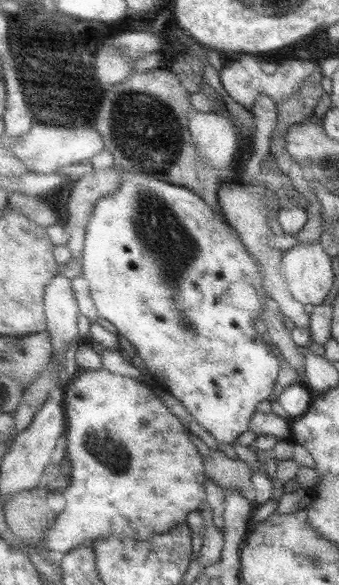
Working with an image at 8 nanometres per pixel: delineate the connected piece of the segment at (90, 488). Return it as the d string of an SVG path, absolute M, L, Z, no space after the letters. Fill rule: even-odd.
M81 369L71 380L66 388L66 412L68 415L68 459L72 463L71 485L64 491L67 499L65 511L59 515L57 523L46 531L44 546L51 549L55 554L64 556L71 553L75 548L83 545L93 545L96 539L111 537L112 535L124 535L133 539L154 539L160 535L171 533L175 528L189 521L189 515L193 511L199 511L205 503L209 502L208 492L208 465L201 455L199 447L195 445L191 437L189 425L173 413L165 405L165 401L151 389L145 381L139 381L135 377L111 373L107 369Z

